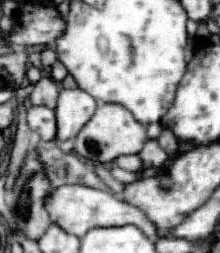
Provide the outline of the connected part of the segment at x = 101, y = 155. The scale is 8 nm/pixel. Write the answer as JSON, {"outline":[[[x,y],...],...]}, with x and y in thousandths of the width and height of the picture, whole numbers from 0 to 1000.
{"outline":[[[464,407],[464,415],[445,415],[436,447],[418,455],[418,470],[345,534],[336,597],[364,621],[418,628],[418,636],[455,636],[455,644],[500,644],[500,636],[518,636],[518,628],[536,628],[555,613],[636,605],[664,557],[673,557],[664,549],[664,502],[645,486],[627,486],[582,431],[564,431],[555,415]]]}

